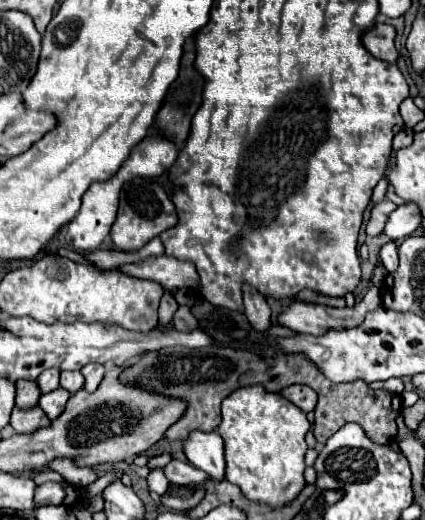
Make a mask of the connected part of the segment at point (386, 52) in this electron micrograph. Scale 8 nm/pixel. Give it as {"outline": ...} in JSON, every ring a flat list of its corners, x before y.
{"outline":[[378,22,374,28,366,32,366,36,362,36,362,42,374,58,384,60,388,64,396,64,398,52,394,48,394,36,396,36,396,30,390,24]]}

